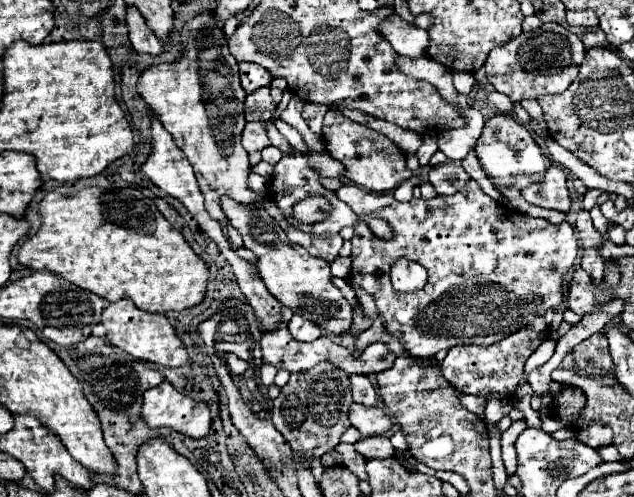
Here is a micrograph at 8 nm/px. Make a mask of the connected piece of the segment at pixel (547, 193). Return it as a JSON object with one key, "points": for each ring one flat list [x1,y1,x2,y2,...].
{"points":[[552,165,546,171,542,181,532,183,530,187,522,189,522,197,532,205,566,213,570,209,570,195,568,195,566,175,564,175,562,167]]}

